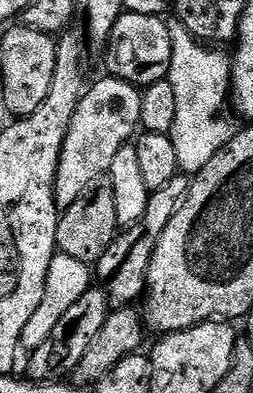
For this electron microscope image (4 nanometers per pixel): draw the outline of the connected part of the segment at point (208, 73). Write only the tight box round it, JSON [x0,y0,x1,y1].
[168,21,235,176]

